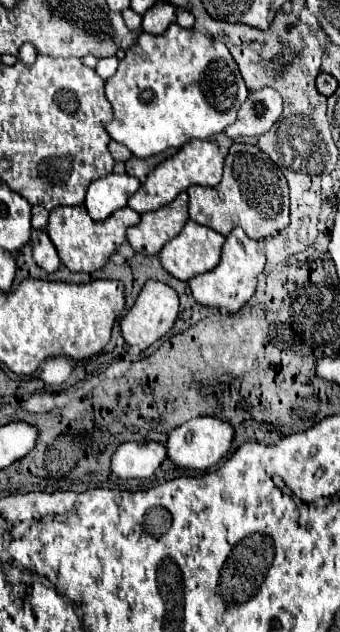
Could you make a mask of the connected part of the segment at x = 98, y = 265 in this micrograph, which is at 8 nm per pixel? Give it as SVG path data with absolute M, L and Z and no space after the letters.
M56 206L50 212L50 220L46 226L46 232L50 240L54 242L62 264L72 272L86 272L92 274L96 270L102 270L110 256L120 248L122 242L126 242L126 230L130 226L136 226L140 222L140 214L132 208L124 208L114 212L104 222L94 222L84 206Z

